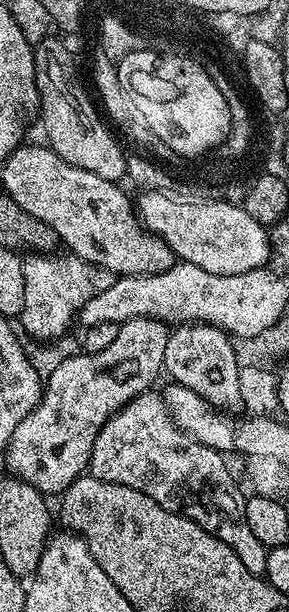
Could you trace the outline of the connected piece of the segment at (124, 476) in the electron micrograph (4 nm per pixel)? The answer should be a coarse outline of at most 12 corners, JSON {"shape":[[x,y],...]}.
{"shape":[[146,392],[103,424],[88,473],[165,502],[226,459]]}

